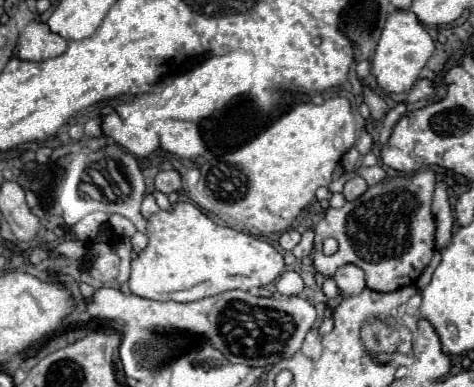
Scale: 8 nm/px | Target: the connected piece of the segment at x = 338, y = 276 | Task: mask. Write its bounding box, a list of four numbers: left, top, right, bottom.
[333,263,365,295]

